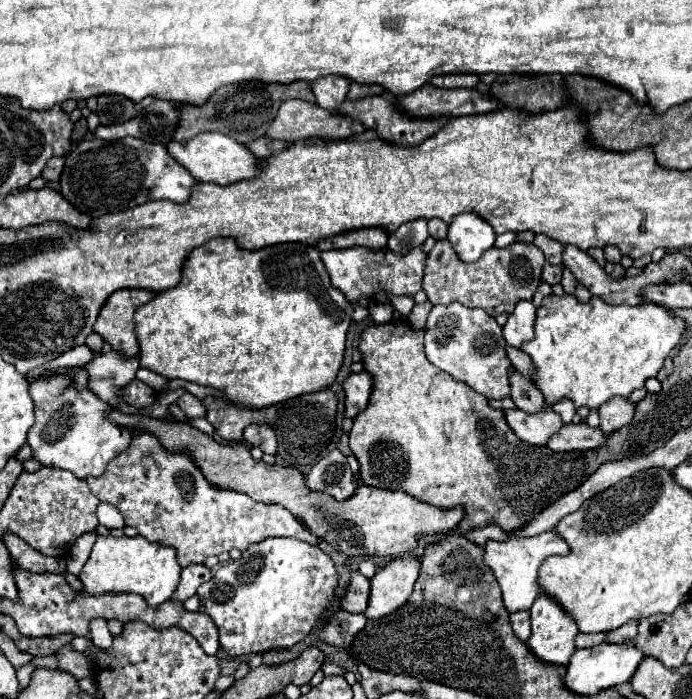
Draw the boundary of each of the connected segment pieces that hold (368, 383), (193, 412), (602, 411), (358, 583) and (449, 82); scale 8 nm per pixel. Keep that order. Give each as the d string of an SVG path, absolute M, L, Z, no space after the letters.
M367 371L351 373L343 381L343 391L345 391L345 417L351 419L351 417L359 415L367 407L371 389L373 389L373 379L367 375Z
M183 393L179 399L177 399L177 405L181 411L185 411L187 417L205 417L205 407L201 403L201 399L197 399L195 395L191 393Z
M613 397L609 403L599 407L599 417L601 417L601 431L605 435L621 429L633 419L635 403L631 403L627 397Z
M353 571L349 579L349 589L339 599L339 603L349 613L365 613L365 607L369 603L369 579L363 577L359 571Z
M441 75L441 85L445 89L471 89L479 83L477 75Z

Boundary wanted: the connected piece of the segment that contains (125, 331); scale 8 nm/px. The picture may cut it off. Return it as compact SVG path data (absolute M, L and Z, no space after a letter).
M119 289L115 291L99 311L93 331L103 337L105 343L119 351L123 357L137 357L139 343L135 339L133 313L137 307L149 303L157 293L145 289Z

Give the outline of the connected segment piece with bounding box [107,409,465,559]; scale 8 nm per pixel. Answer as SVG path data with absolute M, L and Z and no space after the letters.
M117 409L109 411L107 419L119 427L157 437L169 453L187 453L201 469L205 479L209 479L209 483L217 489L245 493L255 501L285 507L311 533L315 533L319 539L327 541L347 557L393 559L393 555L403 555L405 551L409 551L409 547L417 543L417 535L421 531L445 531L445 527L457 527L459 521L465 517L465 509L461 505L453 509L441 509L435 505L431 507L429 503L421 503L405 491L373 489L369 485L357 487L351 499L347 499L345 503L337 503L329 499L329 495L313 495L313 491L305 487L305 477L299 469L255 461L243 443L217 443L213 437L201 433L187 423L163 421L145 415L125 415Z

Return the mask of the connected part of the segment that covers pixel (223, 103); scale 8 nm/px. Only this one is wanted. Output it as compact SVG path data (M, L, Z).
M247 83L247 85L223 87L205 105L181 107L181 127L177 129L173 139L185 141L185 139L195 137L201 131L219 131L219 133L229 135L237 143L249 143L249 141L265 135L269 123L275 119L279 107L281 107L281 101L287 101L287 99L303 99L307 103L315 103L309 83L291 83L291 85Z

